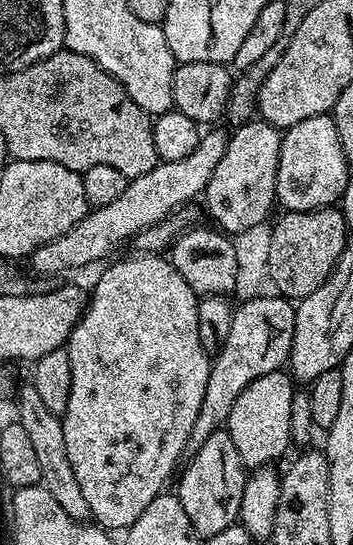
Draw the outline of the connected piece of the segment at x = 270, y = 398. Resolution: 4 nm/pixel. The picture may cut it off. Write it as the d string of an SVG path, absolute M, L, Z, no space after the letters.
M274 370L265 376L257 376L257 380L253 380L237 400L233 400L225 428L229 436L233 436L233 444L237 444L244 467L258 468L274 463L274 458L281 457L287 446L292 445L289 408L293 405L296 389L290 373Z

